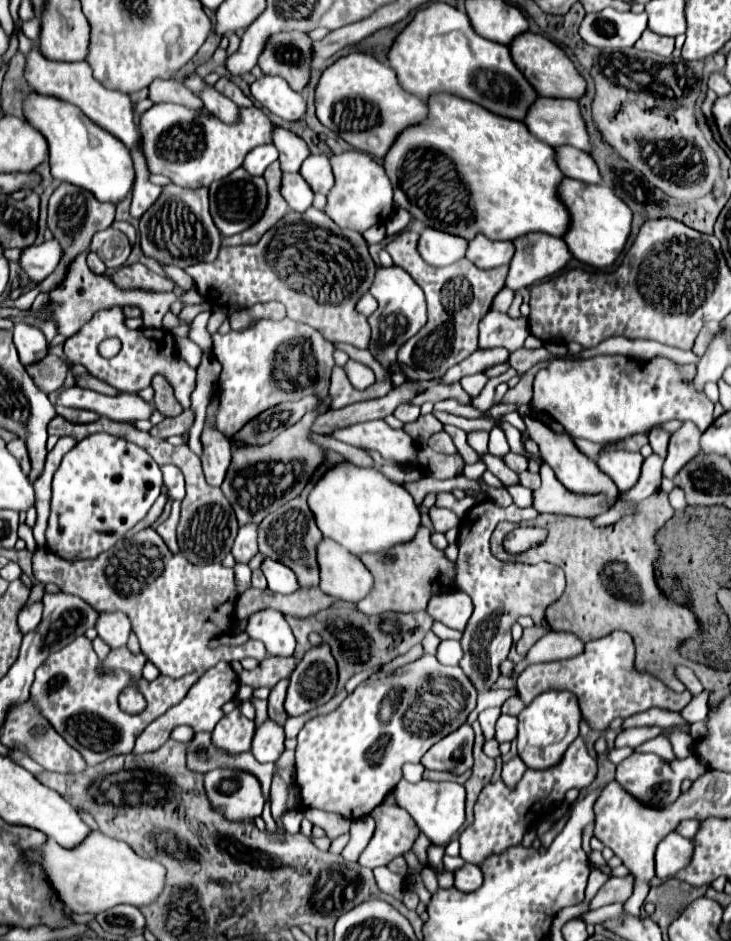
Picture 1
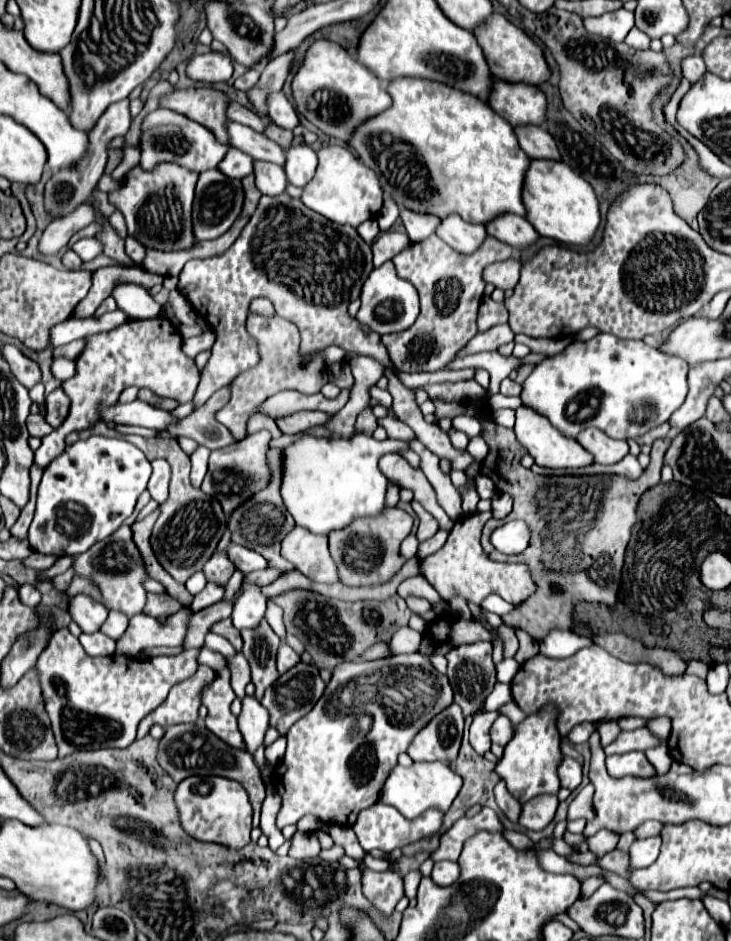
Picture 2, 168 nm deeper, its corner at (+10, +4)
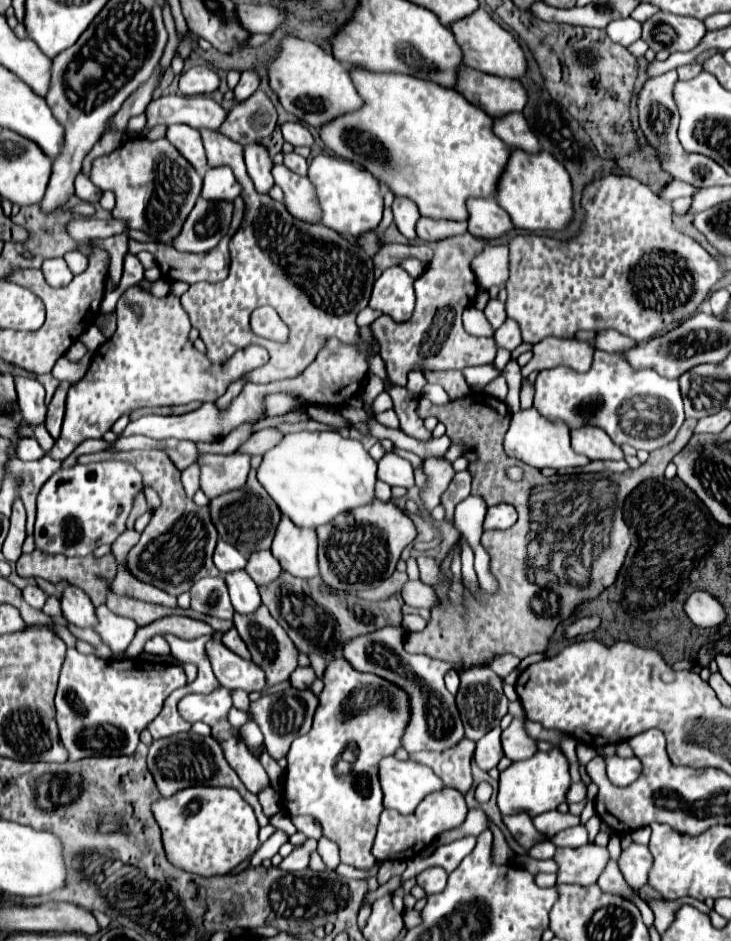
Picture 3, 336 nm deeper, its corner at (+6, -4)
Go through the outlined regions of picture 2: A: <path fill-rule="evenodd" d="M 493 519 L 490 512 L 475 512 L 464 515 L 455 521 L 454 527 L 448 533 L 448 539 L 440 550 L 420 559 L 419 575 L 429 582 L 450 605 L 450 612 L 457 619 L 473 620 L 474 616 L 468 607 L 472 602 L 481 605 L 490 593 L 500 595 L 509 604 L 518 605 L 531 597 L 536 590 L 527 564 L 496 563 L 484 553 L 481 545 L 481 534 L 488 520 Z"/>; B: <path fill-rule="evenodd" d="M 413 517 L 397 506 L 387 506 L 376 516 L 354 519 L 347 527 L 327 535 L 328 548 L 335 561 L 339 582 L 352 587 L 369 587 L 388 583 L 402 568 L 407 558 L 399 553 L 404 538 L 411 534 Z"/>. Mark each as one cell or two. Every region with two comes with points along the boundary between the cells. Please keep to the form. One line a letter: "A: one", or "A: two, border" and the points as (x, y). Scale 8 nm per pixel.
A: one
B: one

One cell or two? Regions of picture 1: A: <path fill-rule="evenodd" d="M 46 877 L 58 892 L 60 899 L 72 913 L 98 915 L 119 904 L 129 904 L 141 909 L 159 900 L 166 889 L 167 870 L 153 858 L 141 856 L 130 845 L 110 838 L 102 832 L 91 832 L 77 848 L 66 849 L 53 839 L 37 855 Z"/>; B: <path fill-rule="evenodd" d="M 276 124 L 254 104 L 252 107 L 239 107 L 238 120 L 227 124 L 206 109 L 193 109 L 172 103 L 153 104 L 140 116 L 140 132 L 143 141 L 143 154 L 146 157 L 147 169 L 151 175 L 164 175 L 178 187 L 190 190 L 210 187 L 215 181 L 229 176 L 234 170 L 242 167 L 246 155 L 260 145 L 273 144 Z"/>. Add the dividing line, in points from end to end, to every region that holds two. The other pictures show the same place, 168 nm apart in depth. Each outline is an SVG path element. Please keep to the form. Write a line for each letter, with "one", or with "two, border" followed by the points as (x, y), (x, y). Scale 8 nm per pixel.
A: one
B: one

